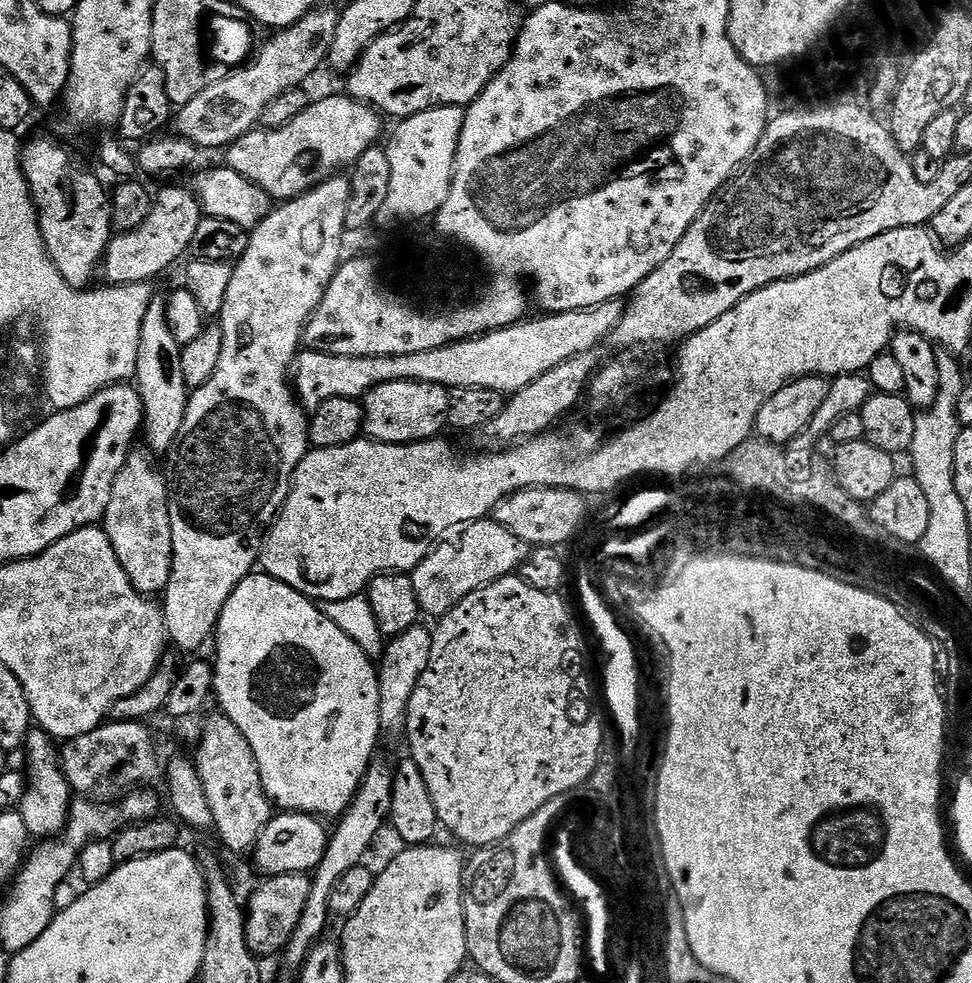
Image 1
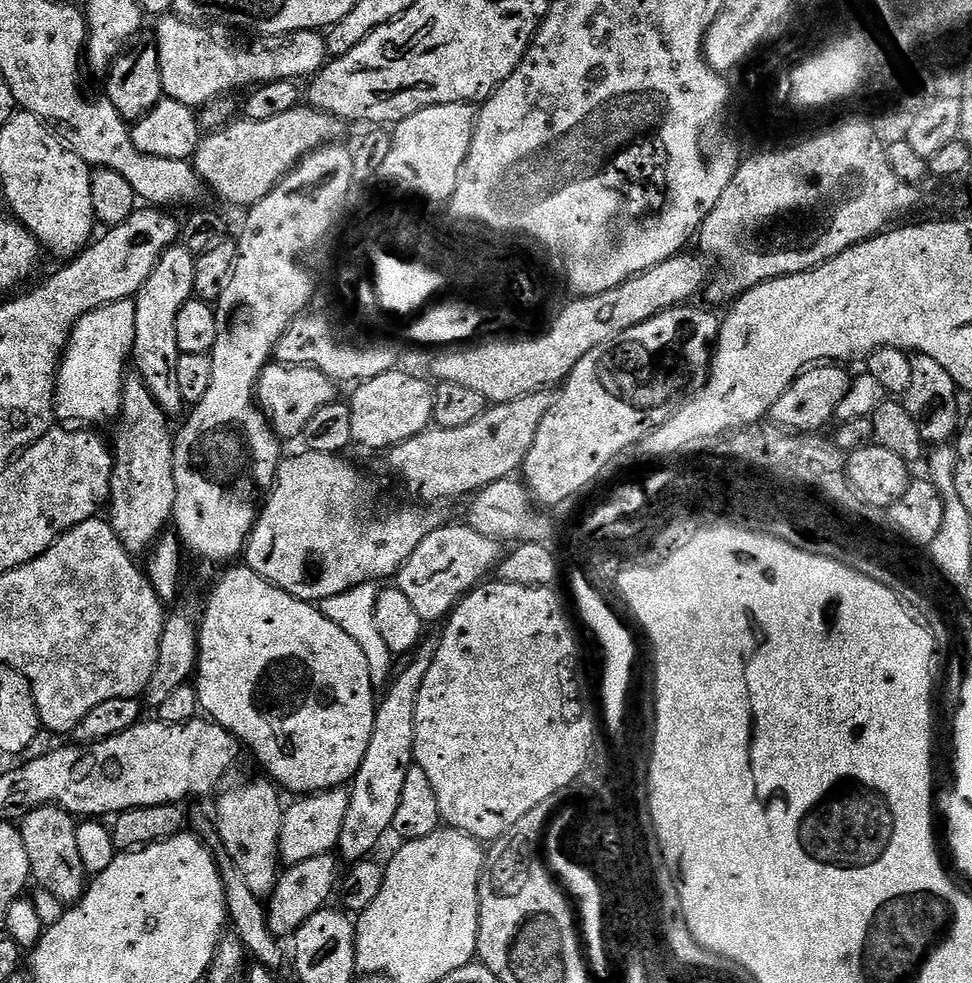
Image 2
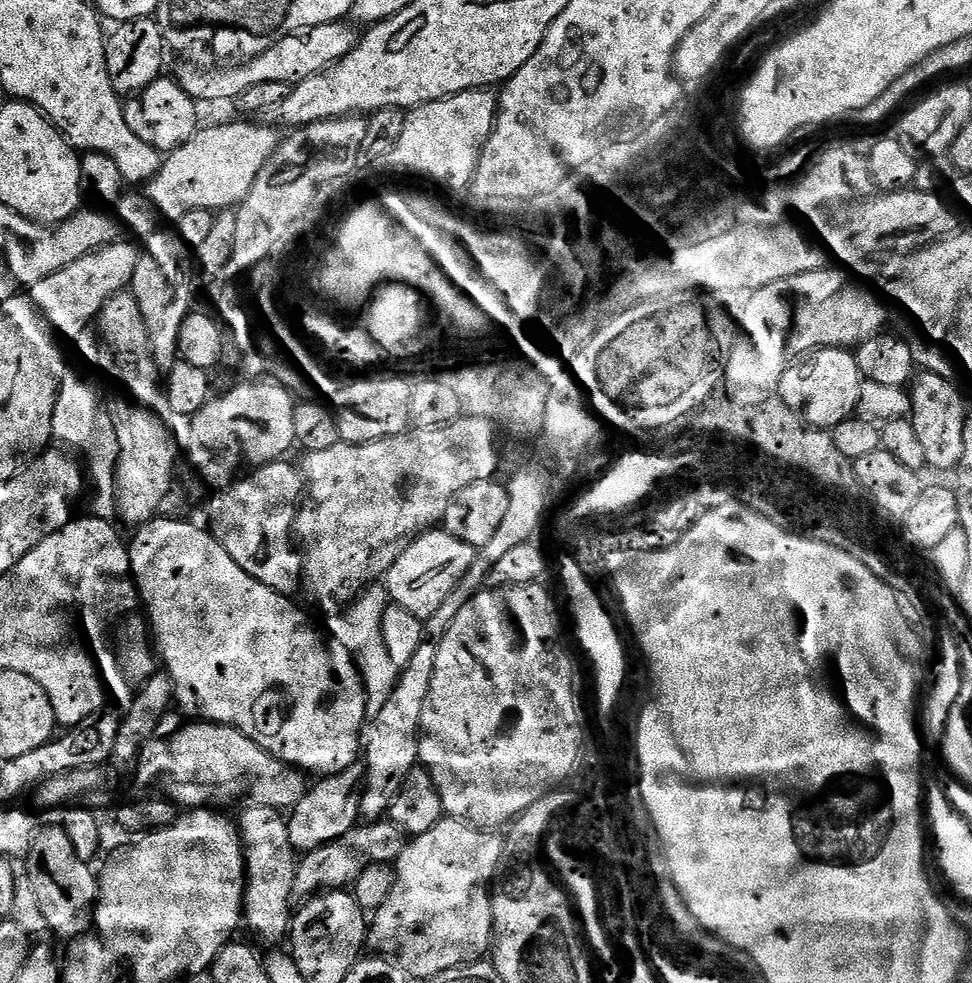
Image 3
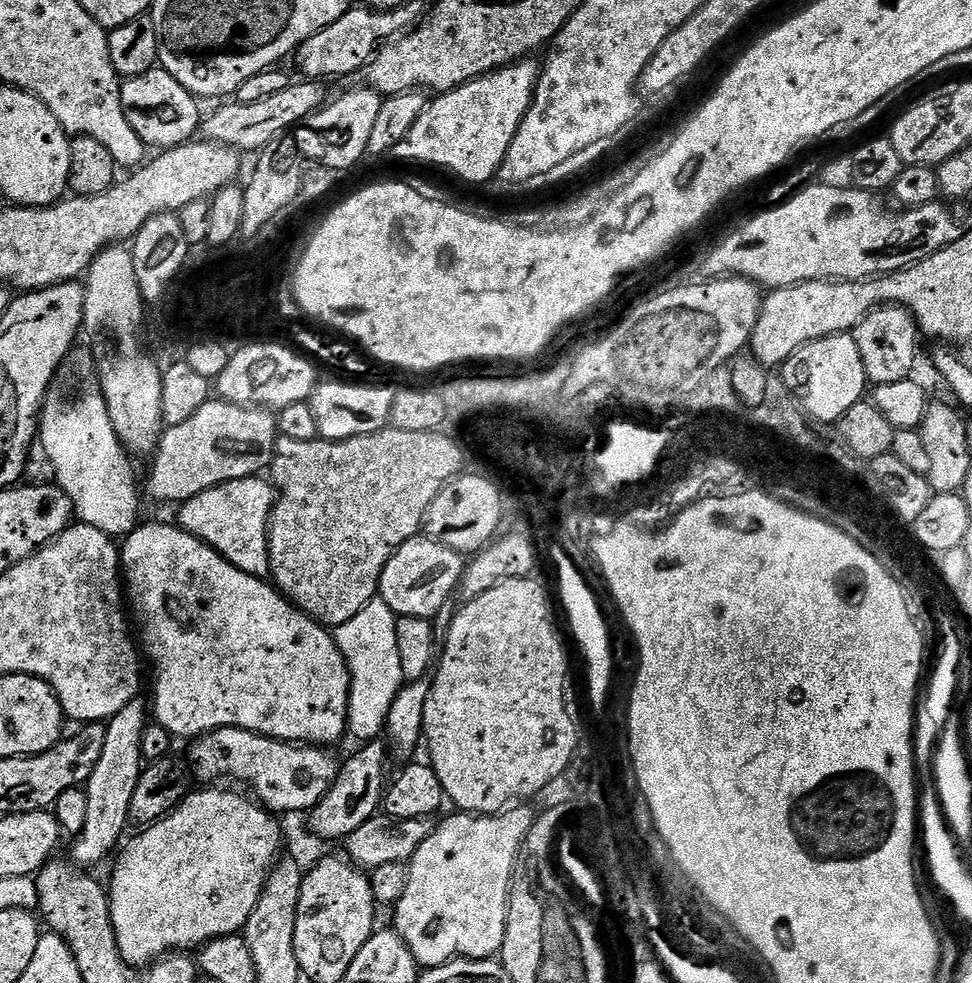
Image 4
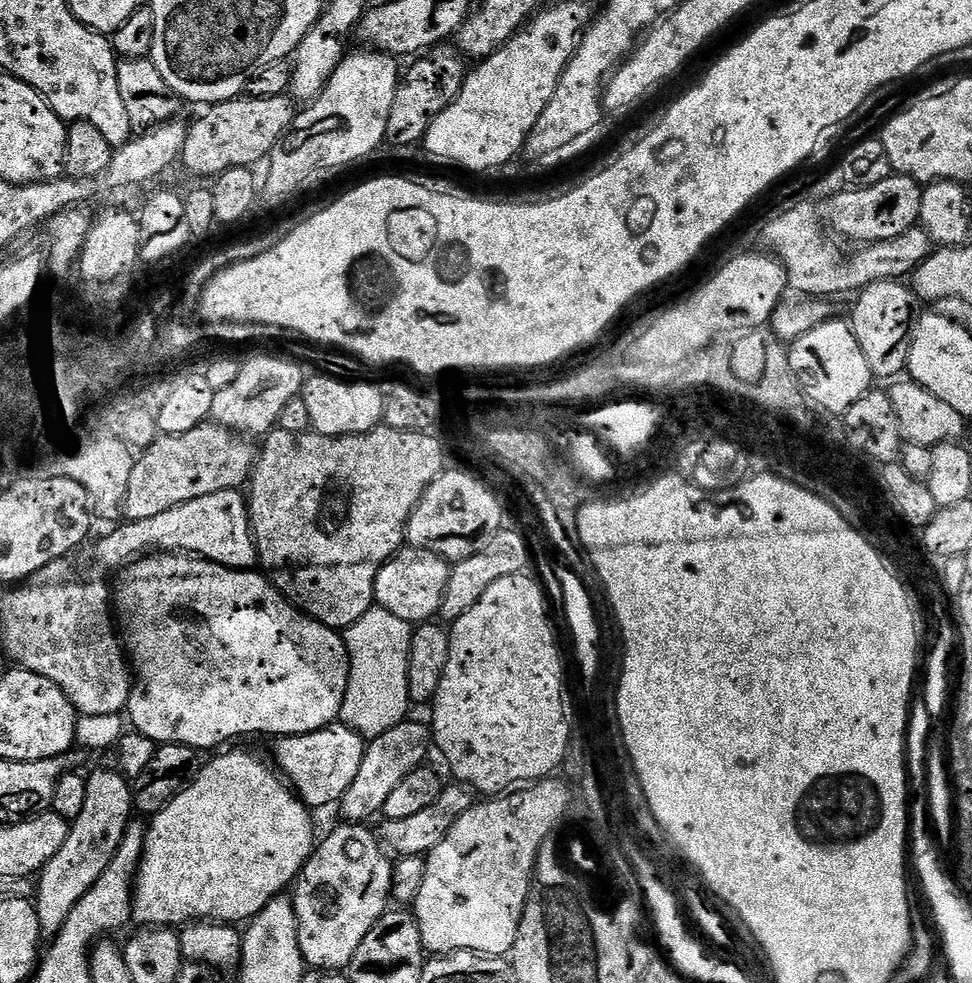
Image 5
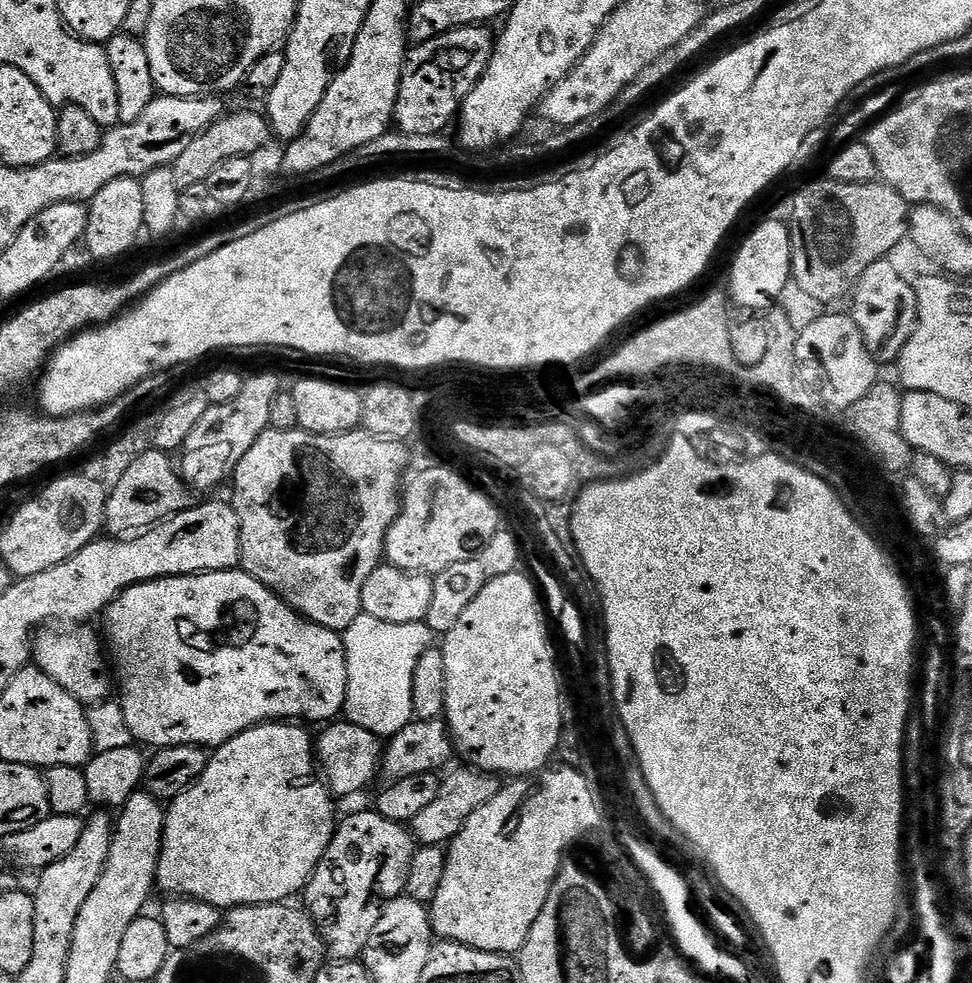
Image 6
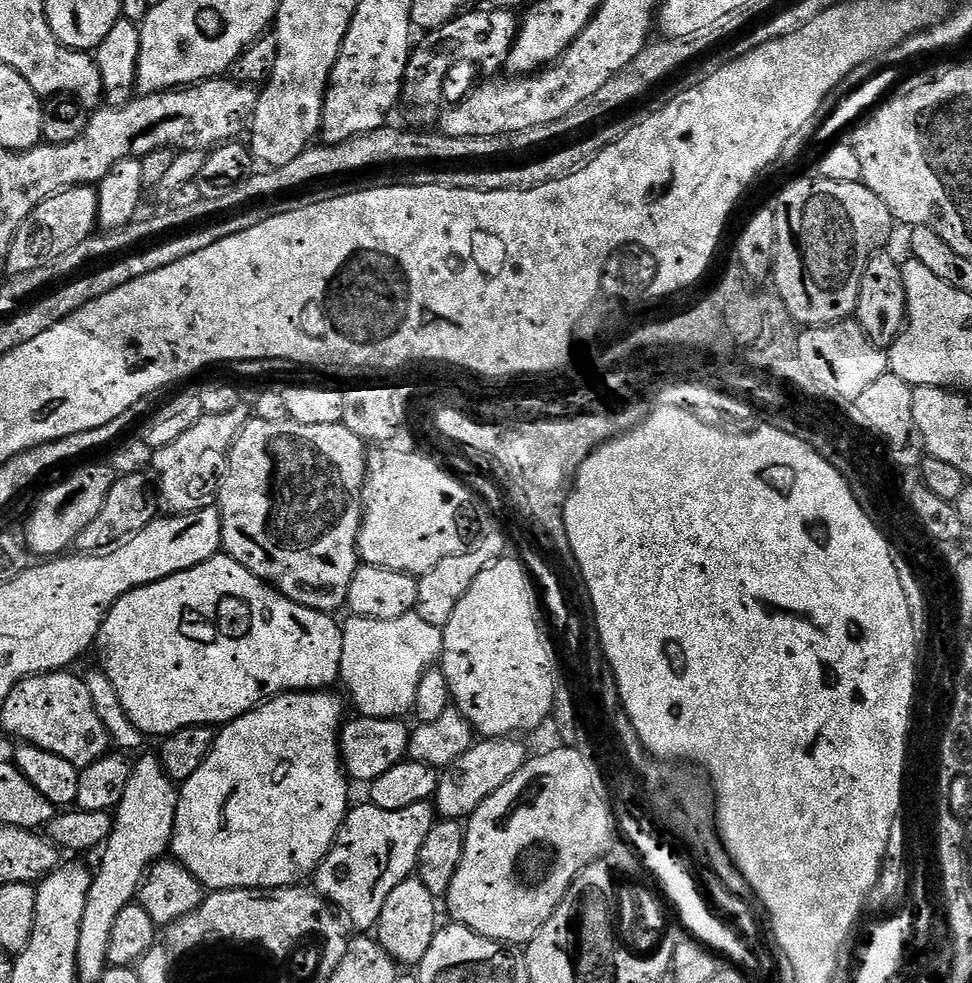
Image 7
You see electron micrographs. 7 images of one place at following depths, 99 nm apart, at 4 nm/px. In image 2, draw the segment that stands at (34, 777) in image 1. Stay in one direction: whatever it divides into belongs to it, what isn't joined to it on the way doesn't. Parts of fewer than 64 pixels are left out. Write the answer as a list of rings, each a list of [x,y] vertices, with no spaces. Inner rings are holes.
[[[45,806],[43,808],[33,808],[31,812],[24,813],[22,819],[19,821],[18,827],[20,829],[20,833],[22,834],[22,842],[26,846],[26,858],[30,860],[33,881],[36,881],[40,884],[38,885],[43,891],[50,892],[54,894],[56,898],[60,900],[63,904],[72,904],[76,901],[79,901],[81,896],[84,893],[84,889],[86,887],[86,873],[84,871],[84,867],[82,866],[82,860],[78,855],[78,838],[76,837],[76,826],[77,821],[74,819],[71,812],[66,811],[66,809],[61,808],[59,806]]]

